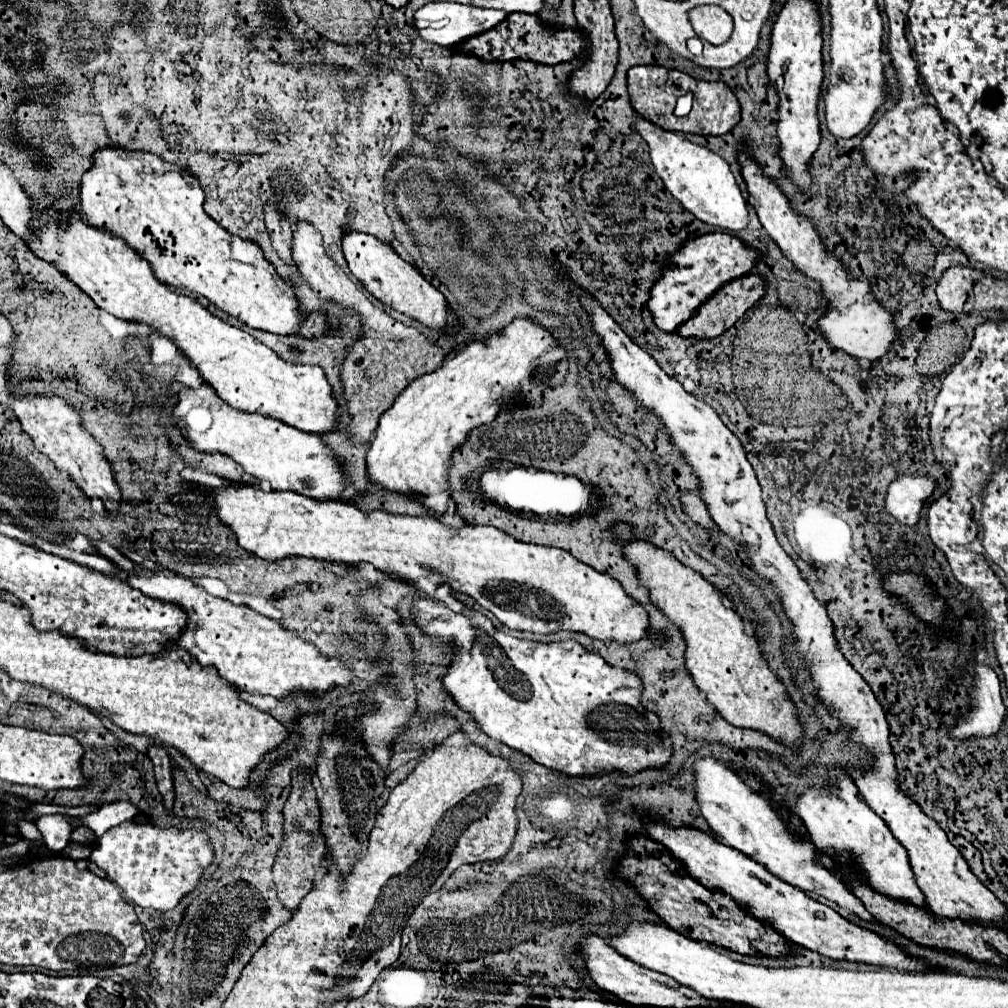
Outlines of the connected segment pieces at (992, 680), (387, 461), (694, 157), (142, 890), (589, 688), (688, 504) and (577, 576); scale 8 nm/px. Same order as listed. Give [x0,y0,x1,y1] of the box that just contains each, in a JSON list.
[[950,663,1006,739],[366,317,568,515],[636,117,748,231],[90,821,214,913],[414,597,672,777],[680,493,716,529],[206,487,664,645]]

